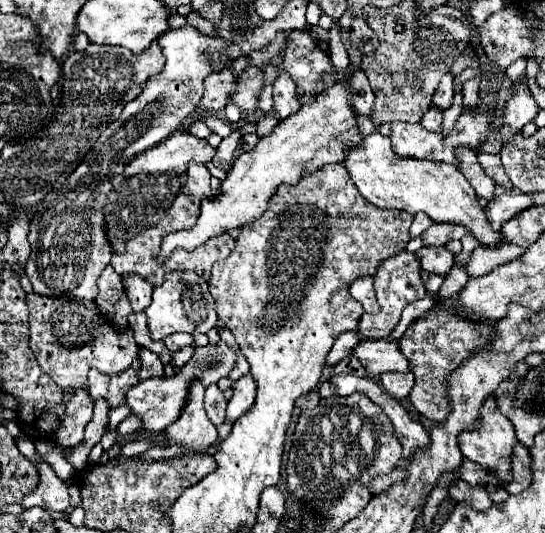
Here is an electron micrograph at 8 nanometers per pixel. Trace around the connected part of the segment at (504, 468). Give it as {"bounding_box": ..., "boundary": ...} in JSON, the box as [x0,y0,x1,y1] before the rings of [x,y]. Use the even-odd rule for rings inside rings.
{"bounding_box":[459,397,517,483],"boundary":[[[493,397],[481,409],[481,425],[473,431],[463,431],[461,437],[459,437],[461,453],[469,461],[473,461],[473,463],[477,463],[477,465],[481,465],[489,471],[495,471],[495,475],[501,479],[501,483],[511,479],[511,455],[513,455],[515,443],[517,443],[515,427],[501,411],[497,411],[497,405],[495,405]]]}

